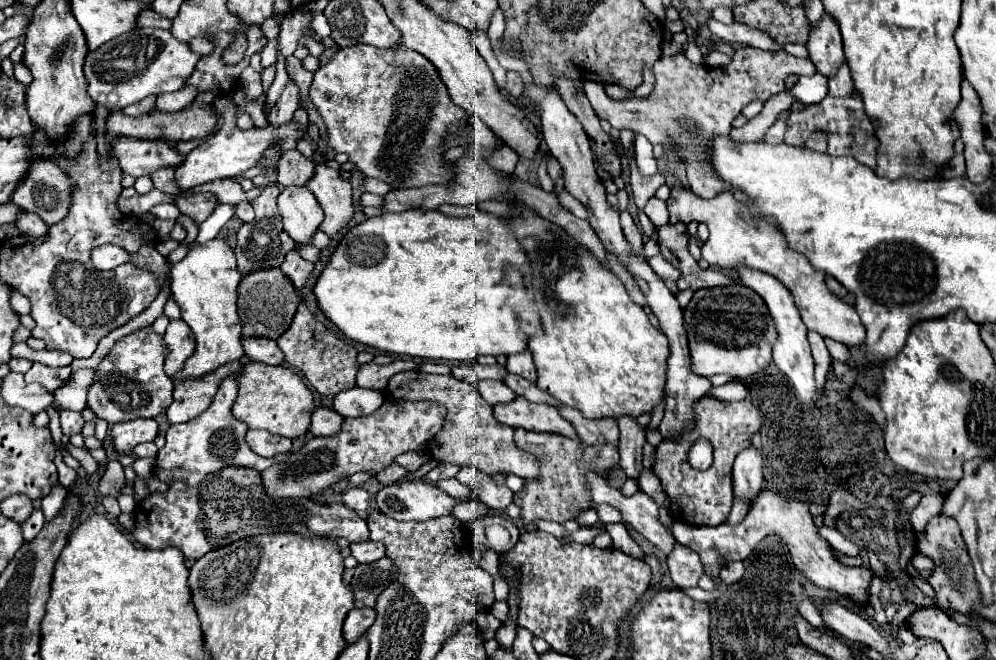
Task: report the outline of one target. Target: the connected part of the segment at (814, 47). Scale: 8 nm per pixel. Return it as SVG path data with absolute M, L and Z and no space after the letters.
M823 15L823 21L811 29L807 49L809 59L817 67L817 73L825 77L833 77L843 65L845 57L843 57L841 33L837 23L829 15Z

